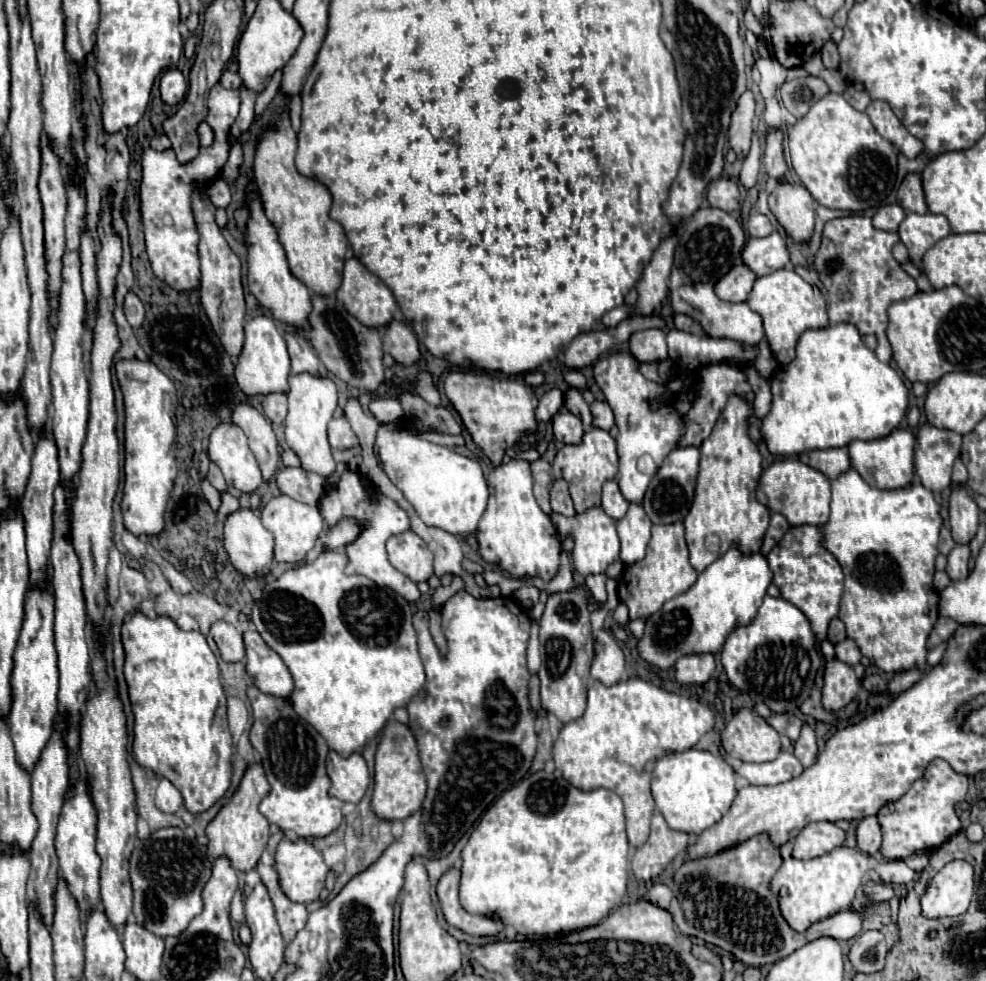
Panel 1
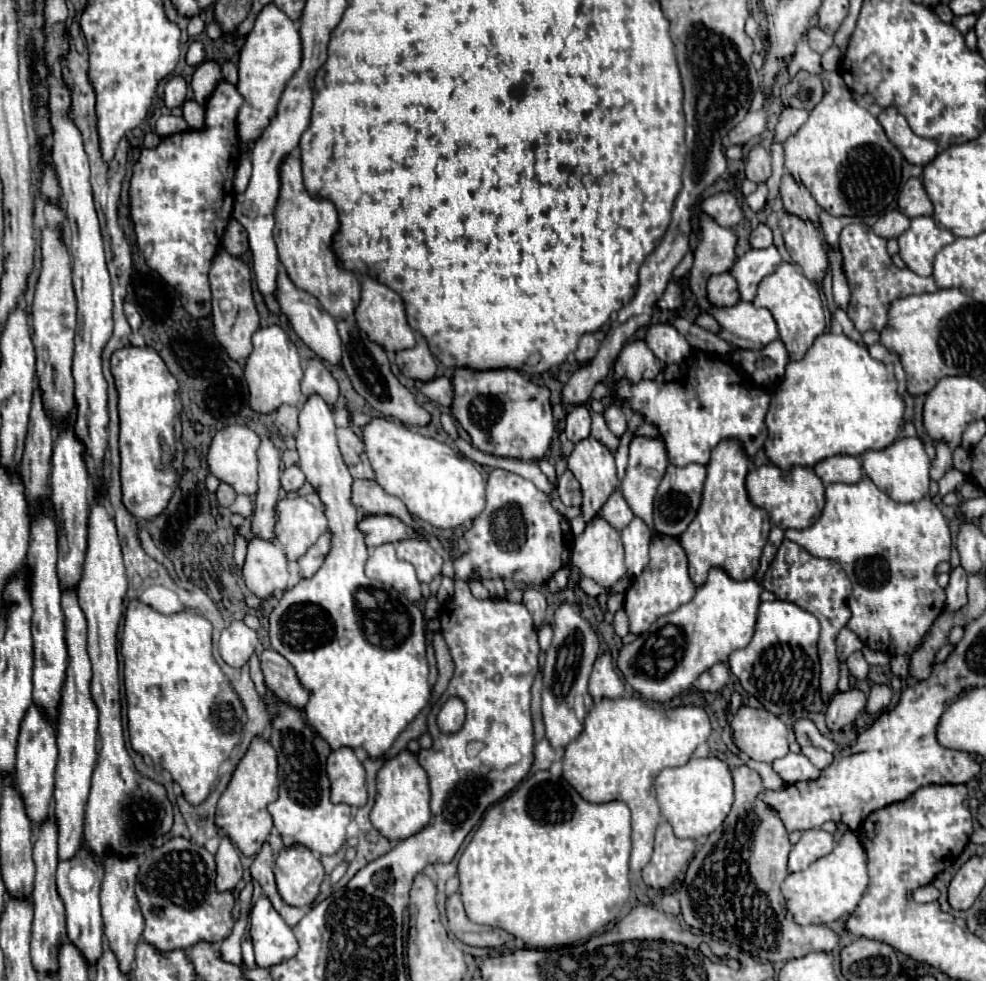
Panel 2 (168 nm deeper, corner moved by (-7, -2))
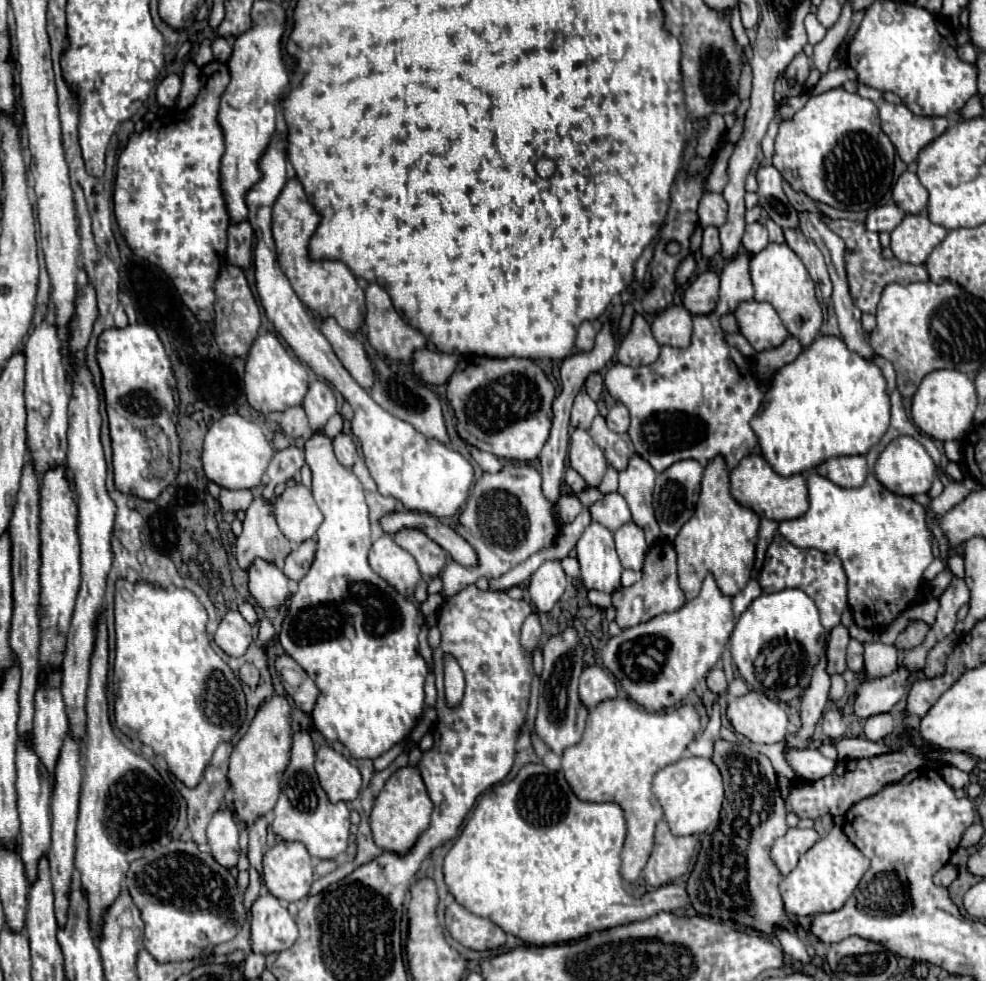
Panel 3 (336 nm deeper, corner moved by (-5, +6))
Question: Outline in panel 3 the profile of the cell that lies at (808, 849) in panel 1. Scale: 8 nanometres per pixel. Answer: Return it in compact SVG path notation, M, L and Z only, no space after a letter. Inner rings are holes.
M789 829L771 849L771 857L777 863L781 875L787 875L795 869L799 857L819 841L819 833L815 829Z

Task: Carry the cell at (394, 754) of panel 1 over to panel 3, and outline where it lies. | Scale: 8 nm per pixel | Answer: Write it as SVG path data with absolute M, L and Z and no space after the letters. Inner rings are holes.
M411 765L399 767L383 785L381 793L375 799L375 807L371 811L371 831L373 839L381 849L389 849L395 853L407 853L417 837L429 827L433 803L425 791L425 783L419 771Z

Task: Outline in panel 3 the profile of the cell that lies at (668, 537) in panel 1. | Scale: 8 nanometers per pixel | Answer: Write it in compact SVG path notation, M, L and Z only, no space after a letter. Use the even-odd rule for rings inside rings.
M659 539L647 551L645 565L643 565L643 577L631 587L623 587L613 595L613 607L617 609L615 621L621 629L635 627L661 613L677 611L679 607L683 607L683 603L685 603L685 593L679 587L679 579L677 579L677 553L673 549L673 543L667 539Z

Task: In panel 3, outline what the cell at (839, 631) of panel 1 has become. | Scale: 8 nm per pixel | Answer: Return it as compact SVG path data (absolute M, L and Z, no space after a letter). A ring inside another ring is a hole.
M841 623L831 631L829 647L827 647L827 659L829 659L827 671L829 671L829 675L843 673L847 669L847 665L845 665L845 649L847 649L849 639L851 639L849 629L845 625L841 625Z

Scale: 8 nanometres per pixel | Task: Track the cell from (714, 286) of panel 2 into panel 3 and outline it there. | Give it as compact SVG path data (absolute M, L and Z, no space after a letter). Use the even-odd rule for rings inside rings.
M705 271L697 275L697 279L687 287L683 305L693 315L707 315L717 307L717 291L719 291L719 275L715 271Z

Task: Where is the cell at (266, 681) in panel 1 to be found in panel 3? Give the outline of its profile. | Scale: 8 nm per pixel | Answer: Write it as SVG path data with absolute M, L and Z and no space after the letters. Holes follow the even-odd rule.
M279 655L275 659L275 669L281 677L281 683L287 691L287 695L293 699L293 703L301 711L311 713L311 709L317 701L317 695L319 695L319 689L313 683L313 679L289 655Z

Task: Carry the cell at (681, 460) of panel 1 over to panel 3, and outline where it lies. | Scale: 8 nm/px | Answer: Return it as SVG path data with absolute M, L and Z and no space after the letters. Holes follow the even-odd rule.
M693 459L677 461L669 469L661 471L657 475L655 491L653 491L653 509L655 509L655 517L661 527L663 539L673 541L677 531L693 517L695 503L697 503L699 491L701 491L701 477L703 477L703 467Z

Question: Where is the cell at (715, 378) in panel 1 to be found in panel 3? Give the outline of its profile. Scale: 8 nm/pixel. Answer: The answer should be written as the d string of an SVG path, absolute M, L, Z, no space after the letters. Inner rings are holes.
M741 253L727 261L721 273L717 309L711 315L693 317L689 347L675 349L663 345L655 363L645 367L615 363L605 375L609 395L619 399L631 413L629 437L635 451L647 459L657 473L681 459L695 459L705 467L719 453L725 457L727 467L735 469L757 445L751 419L759 411L765 393L757 385L749 359L723 341L723 331L717 323L719 315L733 313L741 301L753 299L753 283L749 283L751 259L753 253Z

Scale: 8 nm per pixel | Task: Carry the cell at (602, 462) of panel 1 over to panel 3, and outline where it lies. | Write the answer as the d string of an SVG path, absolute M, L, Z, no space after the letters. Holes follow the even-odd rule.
M575 429L569 447L571 467L585 479L587 487L597 487L607 471L607 459L585 429Z

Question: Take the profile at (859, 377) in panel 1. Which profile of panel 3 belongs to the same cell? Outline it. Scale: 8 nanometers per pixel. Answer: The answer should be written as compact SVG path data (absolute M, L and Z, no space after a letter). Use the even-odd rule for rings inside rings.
M821 335L809 349L803 349L793 363L781 367L771 389L765 393L759 413L753 417L753 431L759 439L759 447L767 463L775 473L787 477L805 473L829 457L839 455L865 455L871 447L879 445L881 437L889 429L891 403L887 395L887 381L881 369L869 359L849 351L845 341L835 335Z

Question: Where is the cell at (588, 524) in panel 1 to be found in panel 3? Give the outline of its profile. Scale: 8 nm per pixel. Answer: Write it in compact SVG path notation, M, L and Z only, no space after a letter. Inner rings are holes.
M593 521L579 537L575 551L581 565L583 589L611 593L619 587L623 567L615 551L613 531Z

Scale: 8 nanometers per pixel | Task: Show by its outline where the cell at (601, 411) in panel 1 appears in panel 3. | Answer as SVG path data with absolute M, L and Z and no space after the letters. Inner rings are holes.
M613 403L607 413L607 425L615 433L625 433L629 429L629 411L623 403Z

